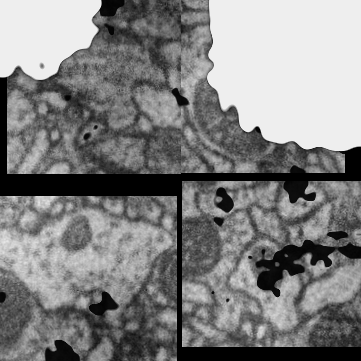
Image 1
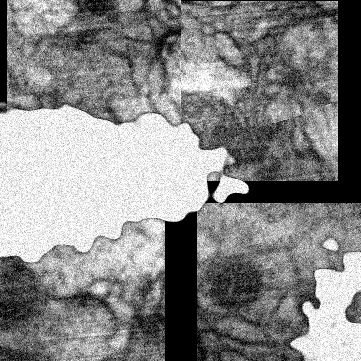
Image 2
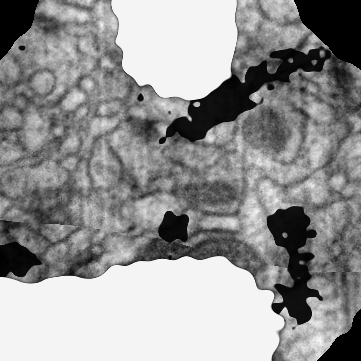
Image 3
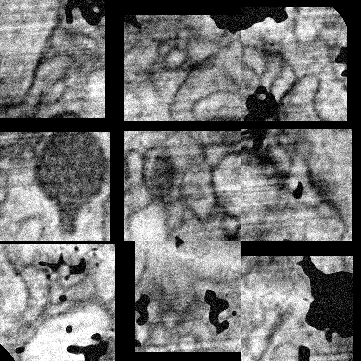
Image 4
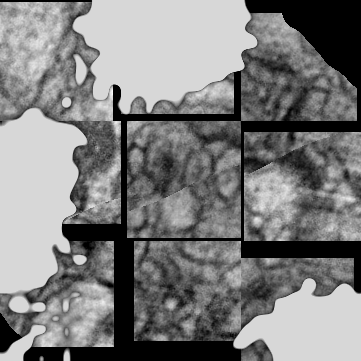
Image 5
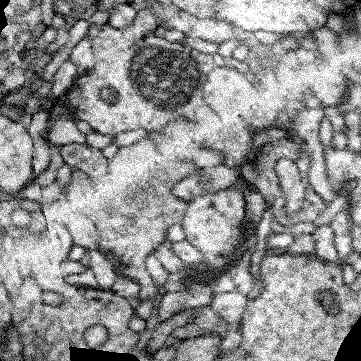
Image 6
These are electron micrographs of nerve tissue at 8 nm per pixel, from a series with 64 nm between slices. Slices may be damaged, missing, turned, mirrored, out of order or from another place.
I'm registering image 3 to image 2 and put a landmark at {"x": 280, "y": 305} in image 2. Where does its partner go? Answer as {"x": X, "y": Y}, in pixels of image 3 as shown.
{"x": 312, "y": 145}

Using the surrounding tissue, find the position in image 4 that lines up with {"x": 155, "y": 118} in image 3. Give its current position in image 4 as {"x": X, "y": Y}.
{"x": 239, "y": 235}

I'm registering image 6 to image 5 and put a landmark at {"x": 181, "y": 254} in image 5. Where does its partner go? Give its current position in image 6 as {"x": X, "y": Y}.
{"x": 66, "y": 182}

